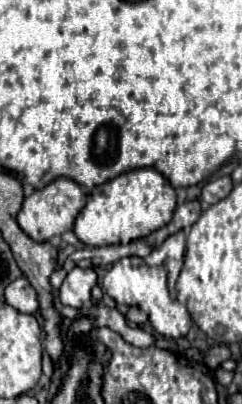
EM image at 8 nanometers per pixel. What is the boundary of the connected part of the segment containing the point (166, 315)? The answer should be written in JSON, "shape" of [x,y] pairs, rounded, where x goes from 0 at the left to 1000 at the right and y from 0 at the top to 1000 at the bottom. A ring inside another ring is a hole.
{"shape":[[[736,569],[727,579],[694,584],[661,609],[645,609],[603,639],[579,639],[579,634],[496,639],[438,673],[421,693],[421,713],[479,748],[521,757],[570,757],[579,767],[595,767],[636,817],[669,827],[678,837],[760,837],[793,807],[793,787],[777,767],[736,743],[711,738],[719,703],[760,653],[760,624],[769,624],[769,574]]]}

